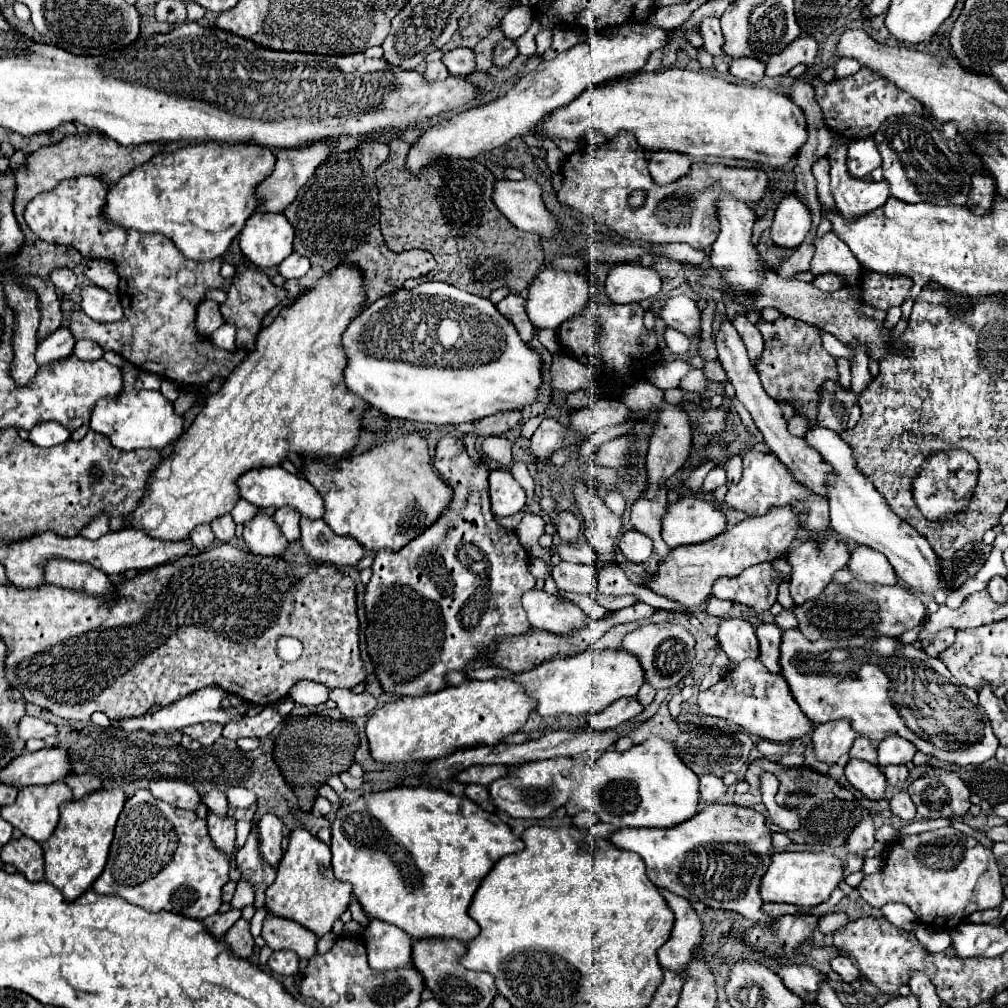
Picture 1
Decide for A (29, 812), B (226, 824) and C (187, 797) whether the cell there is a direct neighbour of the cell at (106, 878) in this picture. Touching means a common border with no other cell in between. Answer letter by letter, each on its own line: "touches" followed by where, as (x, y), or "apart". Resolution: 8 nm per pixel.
A: apart
B: touches (214, 845)
C: touches (169, 804)

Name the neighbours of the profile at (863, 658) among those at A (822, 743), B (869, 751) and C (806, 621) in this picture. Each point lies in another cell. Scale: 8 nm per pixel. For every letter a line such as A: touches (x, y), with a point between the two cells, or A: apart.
A: touches (840, 720)
B: touches (865, 737)
C: touches (845, 638)

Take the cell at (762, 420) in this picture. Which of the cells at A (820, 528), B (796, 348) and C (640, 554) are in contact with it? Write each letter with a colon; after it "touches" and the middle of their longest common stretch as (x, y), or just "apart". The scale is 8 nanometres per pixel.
A: touches (795, 476)
B: touches (763, 386)
C: apart

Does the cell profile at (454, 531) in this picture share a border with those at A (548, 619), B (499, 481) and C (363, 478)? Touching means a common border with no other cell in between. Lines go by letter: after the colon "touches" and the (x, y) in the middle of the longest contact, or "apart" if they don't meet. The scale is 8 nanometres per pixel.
A: touches (523, 606)
B: touches (488, 475)
C: touches (430, 525)

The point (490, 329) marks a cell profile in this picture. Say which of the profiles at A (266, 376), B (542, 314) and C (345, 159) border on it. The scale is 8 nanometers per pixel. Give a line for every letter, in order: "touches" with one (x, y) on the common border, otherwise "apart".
A: touches (346, 361)
B: apart
C: touches (385, 294)

